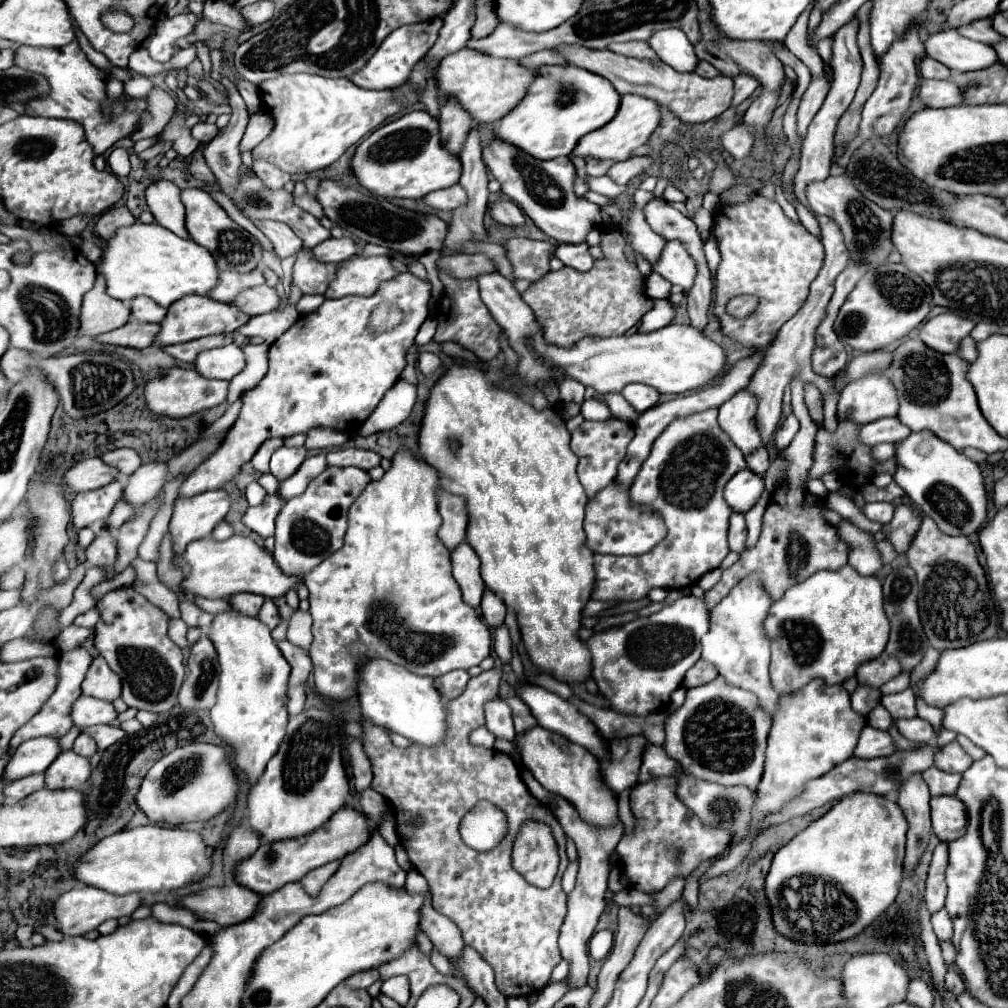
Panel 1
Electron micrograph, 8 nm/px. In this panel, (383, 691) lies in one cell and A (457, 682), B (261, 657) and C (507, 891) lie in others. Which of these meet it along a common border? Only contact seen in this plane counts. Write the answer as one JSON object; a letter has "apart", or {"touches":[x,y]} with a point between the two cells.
{"A":{"touches":[439,690]},"B":"apart","C":{"touches":[446,733]}}

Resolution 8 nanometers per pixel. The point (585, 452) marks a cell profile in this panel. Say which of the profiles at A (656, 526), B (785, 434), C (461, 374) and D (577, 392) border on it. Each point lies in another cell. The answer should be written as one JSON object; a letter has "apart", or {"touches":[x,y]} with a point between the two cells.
{"A":{"touches":[600,491]},"B":"apart","C":{"touches":[577,466]},"D":"apart"}

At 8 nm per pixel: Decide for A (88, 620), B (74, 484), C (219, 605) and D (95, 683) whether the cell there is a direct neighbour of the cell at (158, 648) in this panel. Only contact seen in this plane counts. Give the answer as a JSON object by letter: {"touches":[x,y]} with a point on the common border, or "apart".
{"A":{"touches":[98,617]},"B":"apart","C":"apart","D":{"touches":[114,672]}}

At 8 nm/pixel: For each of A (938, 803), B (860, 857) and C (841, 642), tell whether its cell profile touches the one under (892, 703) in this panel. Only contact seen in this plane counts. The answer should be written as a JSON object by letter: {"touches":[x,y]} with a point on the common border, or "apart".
{"A":"apart","B":"apart","C":"apart"}

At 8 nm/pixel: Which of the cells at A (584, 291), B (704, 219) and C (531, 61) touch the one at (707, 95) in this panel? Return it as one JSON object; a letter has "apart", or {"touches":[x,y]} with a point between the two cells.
{"A":"apart","B":"apart","C":{"touches":[562,56]}}

